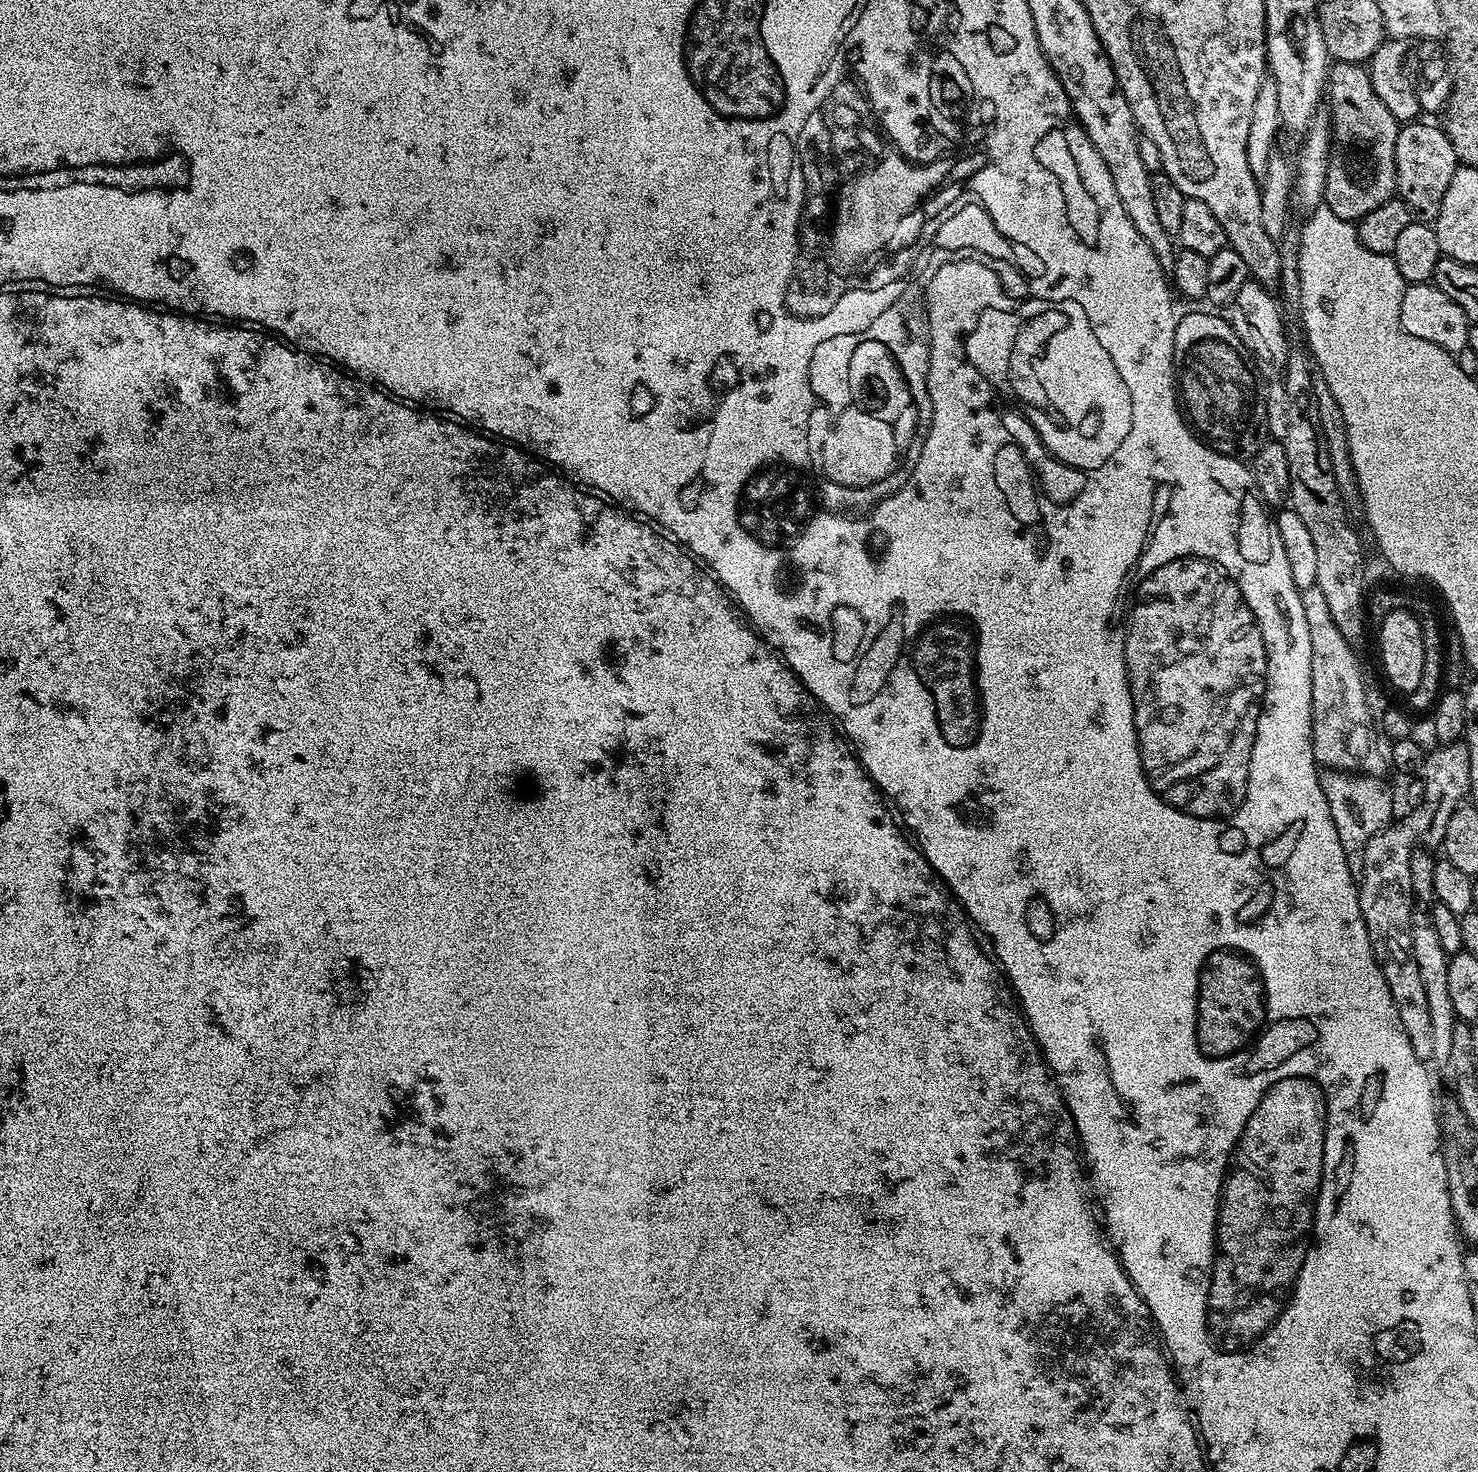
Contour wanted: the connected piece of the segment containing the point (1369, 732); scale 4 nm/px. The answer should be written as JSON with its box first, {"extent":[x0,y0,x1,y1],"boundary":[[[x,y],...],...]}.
{"extent":[1300,588,1386,777],"boundary":[[[1306,588],[1300,597],[1310,629],[1312,748],[1316,751],[1316,763],[1328,770],[1383,777],[1386,756],[1380,753],[1377,729],[1368,725],[1371,720],[1373,723],[1374,716],[1368,713],[1368,692],[1364,689],[1364,672],[1356,657],[1357,649],[1334,626],[1322,590]]]}

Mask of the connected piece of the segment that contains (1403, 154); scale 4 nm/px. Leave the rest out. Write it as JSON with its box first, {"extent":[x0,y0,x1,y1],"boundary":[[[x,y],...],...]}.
{"extent":[1394,123,1458,225],"boundary":[[[1405,123],[1394,146],[1396,196],[1406,202],[1413,221],[1435,225],[1438,210],[1442,210],[1442,198],[1446,198],[1446,189],[1450,186],[1450,178],[1454,178],[1458,161],[1443,127],[1420,123]]]}

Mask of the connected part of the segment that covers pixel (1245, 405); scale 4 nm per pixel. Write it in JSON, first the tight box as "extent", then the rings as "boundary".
{"extent":[1172,311,1266,462],"boundary":[[[1207,311],[1188,312],[1185,316],[1183,313],[1176,322],[1172,366],[1176,373],[1178,400],[1189,425],[1199,433],[1208,447],[1235,460],[1250,462],[1254,454],[1258,454],[1266,432],[1262,380],[1246,346],[1242,346],[1238,334],[1234,334],[1231,323],[1223,315]]]}

